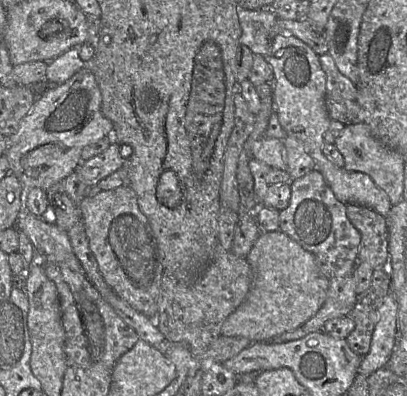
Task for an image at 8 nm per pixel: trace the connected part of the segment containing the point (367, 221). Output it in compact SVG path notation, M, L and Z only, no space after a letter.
M347 204L347 217L361 234L358 263L366 263L373 270L387 268L389 263L389 228L387 216L366 206Z

